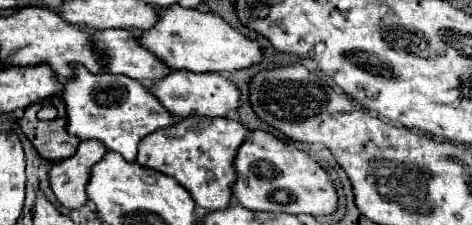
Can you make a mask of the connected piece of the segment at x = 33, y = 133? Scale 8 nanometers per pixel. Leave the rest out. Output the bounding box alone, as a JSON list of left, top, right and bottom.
[19,96,79,160]

